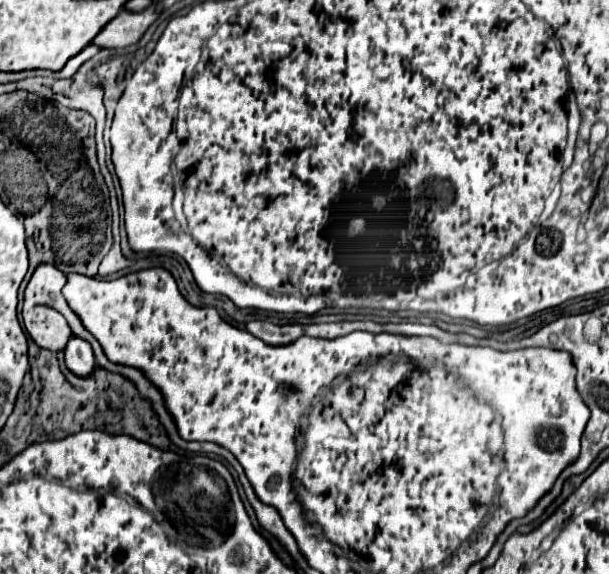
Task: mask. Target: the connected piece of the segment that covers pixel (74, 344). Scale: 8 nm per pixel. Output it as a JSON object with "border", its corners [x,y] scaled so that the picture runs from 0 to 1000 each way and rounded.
{"border":[[[118,585],[112,592],[105,617],[108,617],[108,641],[128,659],[144,659],[154,648],[158,631],[154,631],[154,617],[144,596]]]}

